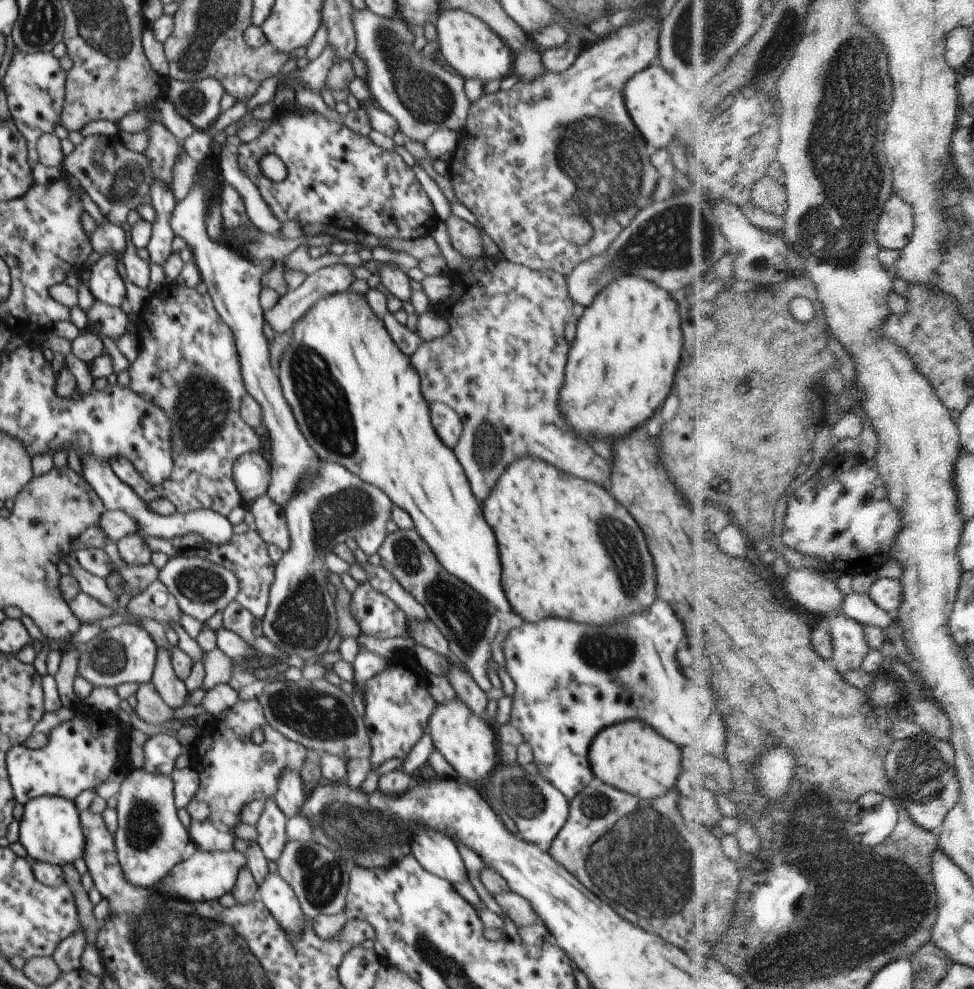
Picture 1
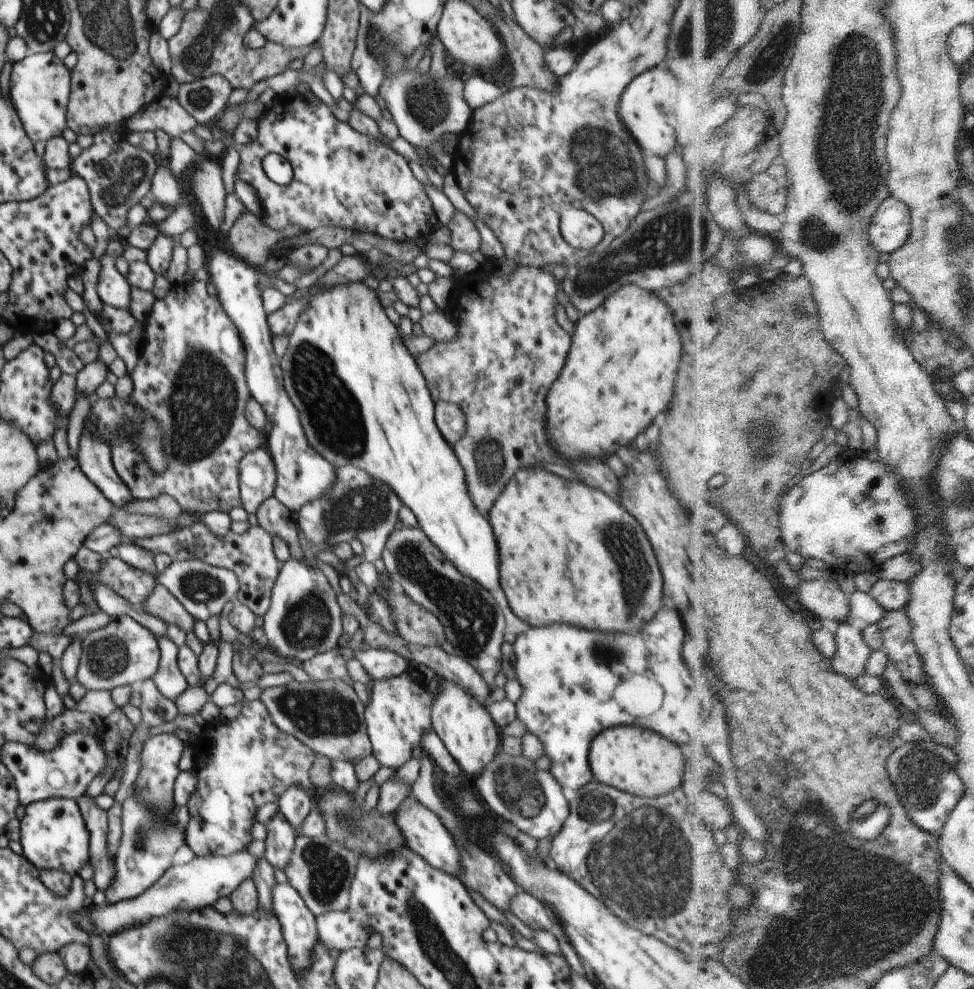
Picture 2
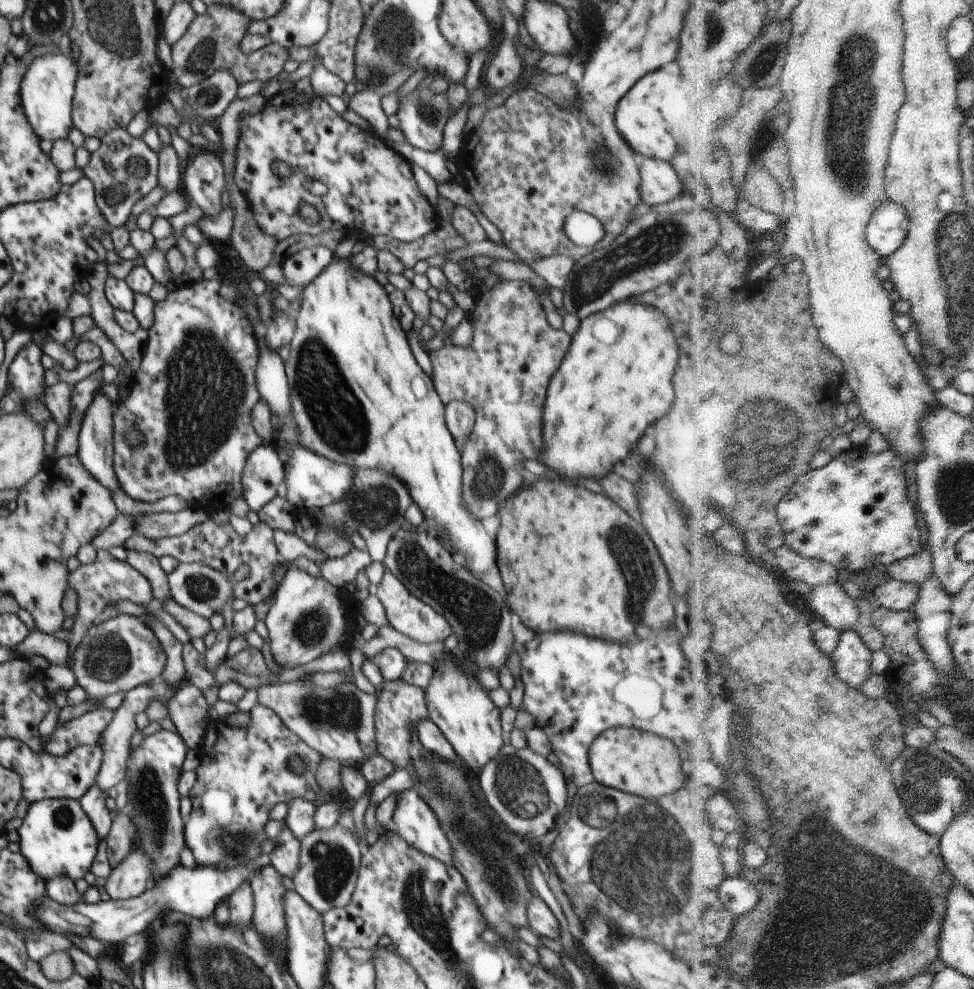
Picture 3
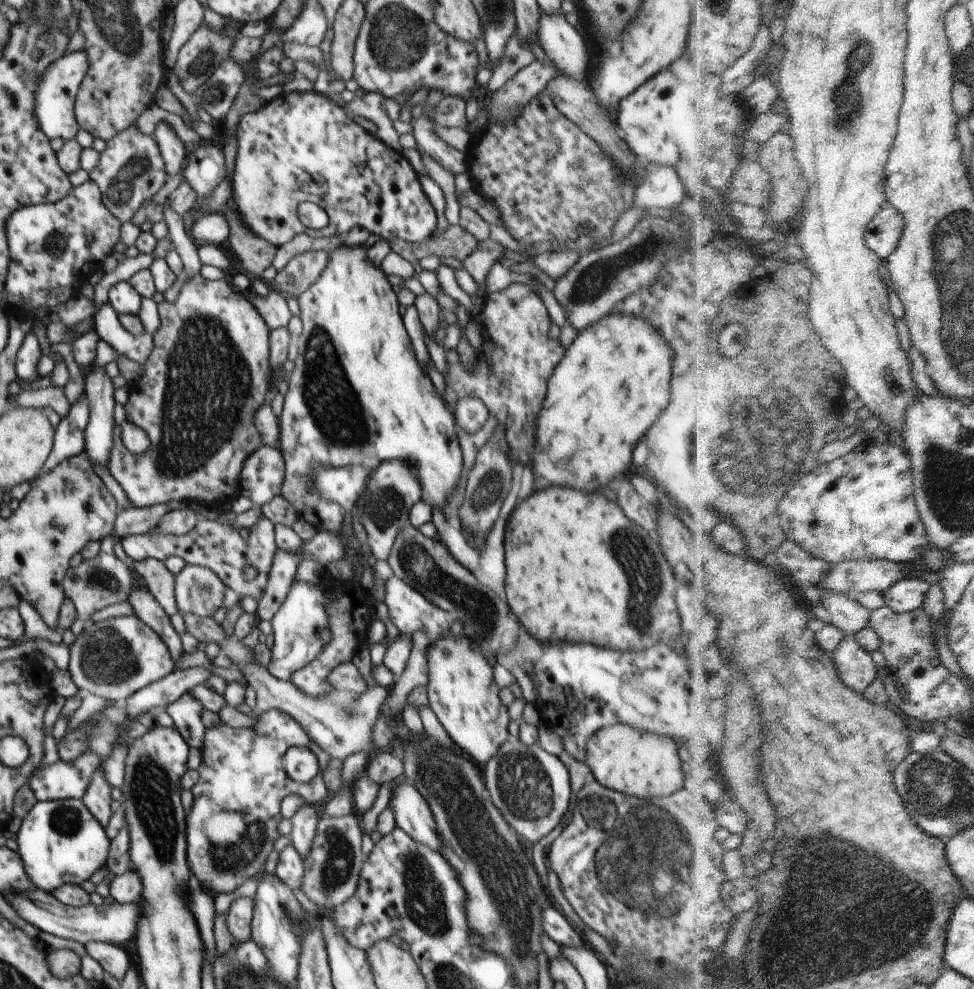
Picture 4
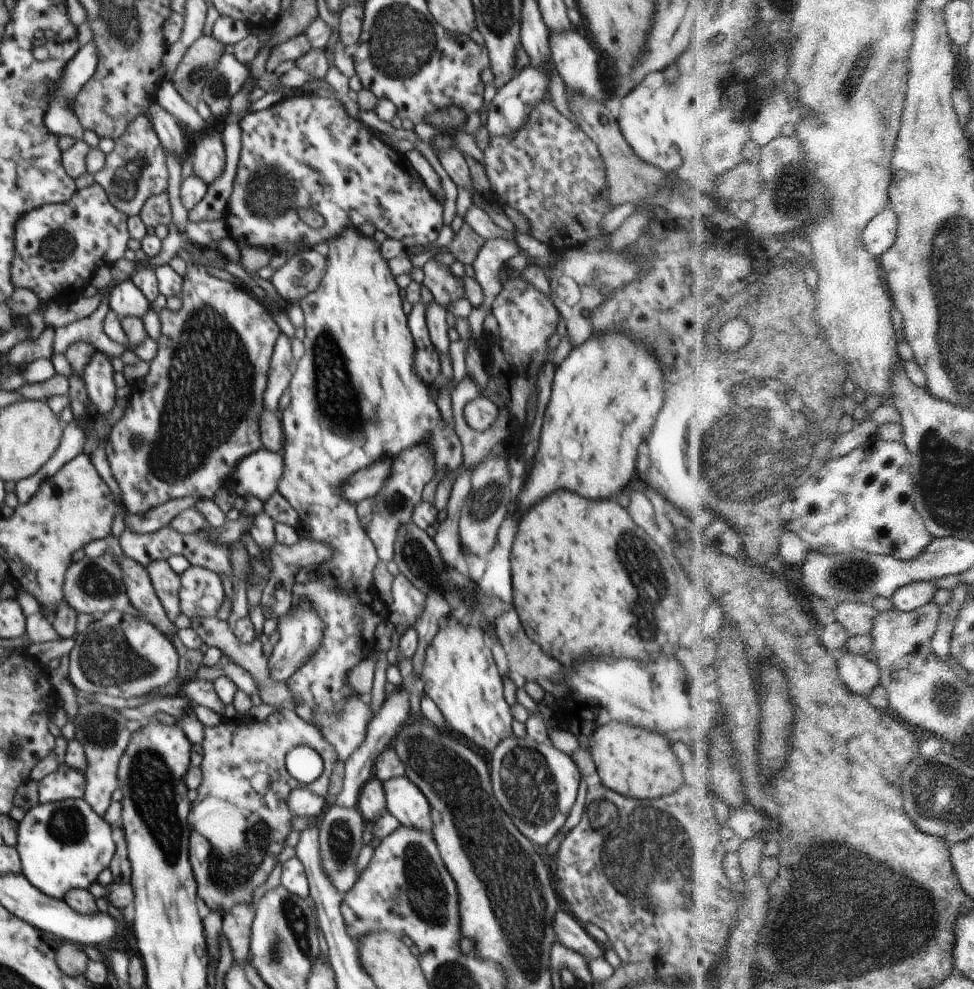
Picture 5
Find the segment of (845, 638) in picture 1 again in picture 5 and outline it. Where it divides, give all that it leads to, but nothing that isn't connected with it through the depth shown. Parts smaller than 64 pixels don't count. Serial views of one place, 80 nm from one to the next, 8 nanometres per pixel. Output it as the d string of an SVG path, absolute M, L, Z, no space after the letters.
M844 648L838 655L840 676L852 691L870 699L882 680L882 668L864 654L852 654Z

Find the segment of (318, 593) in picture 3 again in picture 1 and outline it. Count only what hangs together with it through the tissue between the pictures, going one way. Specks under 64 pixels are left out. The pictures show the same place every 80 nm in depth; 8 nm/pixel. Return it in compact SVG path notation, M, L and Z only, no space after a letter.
M323 461L317 476L314 479L307 479L295 499L292 499L283 509L291 534L291 544L284 551L284 556L275 564L275 577L269 588L269 603L261 622L262 630L263 635L284 653L296 654L308 660L315 656L320 657L328 651L330 640L338 632L336 608L324 575L327 569L326 555L340 542L346 543L347 538L356 540L359 548L365 552L366 558L376 554L385 541L386 522L392 518L393 508L390 498L380 488L374 488L371 484L364 482L341 464Z

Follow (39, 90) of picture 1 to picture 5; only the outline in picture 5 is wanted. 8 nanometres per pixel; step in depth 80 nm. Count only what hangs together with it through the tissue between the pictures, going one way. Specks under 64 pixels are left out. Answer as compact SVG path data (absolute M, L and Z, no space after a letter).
M94 42L84 44L76 52L76 56L64 66L62 78L56 80L58 86L50 96L48 110L44 114L44 126L50 134L56 136L72 136L78 141L83 138L84 130L73 110L73 102L82 86L96 72L98 52Z

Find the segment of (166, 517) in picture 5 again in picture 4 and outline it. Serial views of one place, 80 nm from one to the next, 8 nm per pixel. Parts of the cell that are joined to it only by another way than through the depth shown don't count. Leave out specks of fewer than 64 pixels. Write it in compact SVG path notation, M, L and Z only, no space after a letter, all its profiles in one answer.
M168 503L154 505L152 507L143 507L118 510L114 529L114 534L118 540L124 536L142 535L152 533L152 530L158 526L158 522L171 512Z

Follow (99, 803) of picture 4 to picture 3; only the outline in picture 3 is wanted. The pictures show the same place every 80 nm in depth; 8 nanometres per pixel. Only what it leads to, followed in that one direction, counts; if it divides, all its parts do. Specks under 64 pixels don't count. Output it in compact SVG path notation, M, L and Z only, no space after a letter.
M93 785L84 797L79 799L80 806L88 820L92 822L99 839L104 839L108 835L112 825L111 811L106 807L106 797L106 793Z

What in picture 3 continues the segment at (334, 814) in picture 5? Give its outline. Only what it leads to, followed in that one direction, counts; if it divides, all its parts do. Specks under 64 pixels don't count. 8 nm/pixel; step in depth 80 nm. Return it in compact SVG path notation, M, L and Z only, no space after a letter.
M345 820L326 830L314 830L300 840L298 872L292 881L295 892L320 915L334 908L344 908L350 903L358 872L363 847L355 832Z

